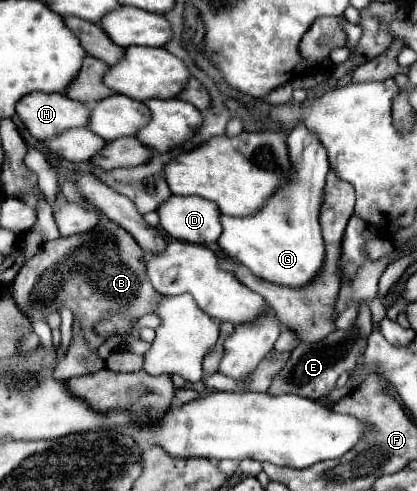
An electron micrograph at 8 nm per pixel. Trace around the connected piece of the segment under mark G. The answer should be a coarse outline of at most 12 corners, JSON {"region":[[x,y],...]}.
{"region":[[304,125],[290,177],[252,217],[220,217],[218,247],[260,279],[320,271],[330,167]]}

